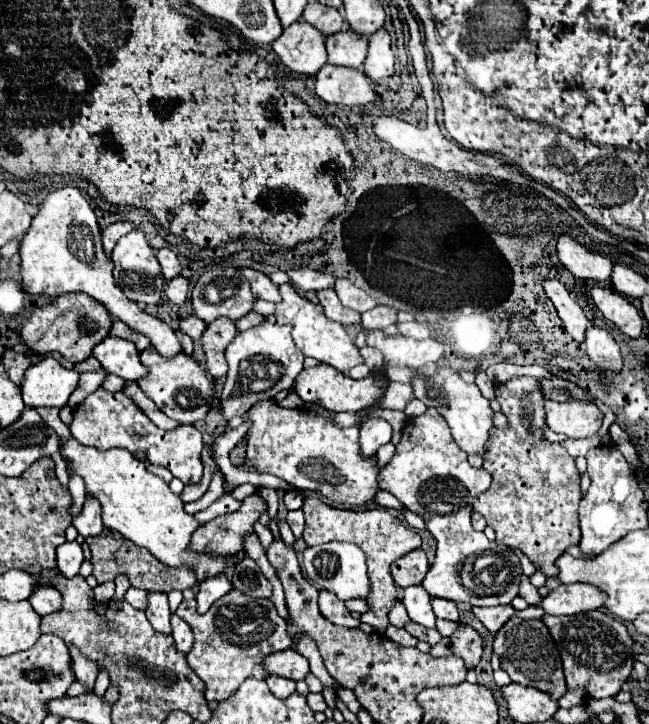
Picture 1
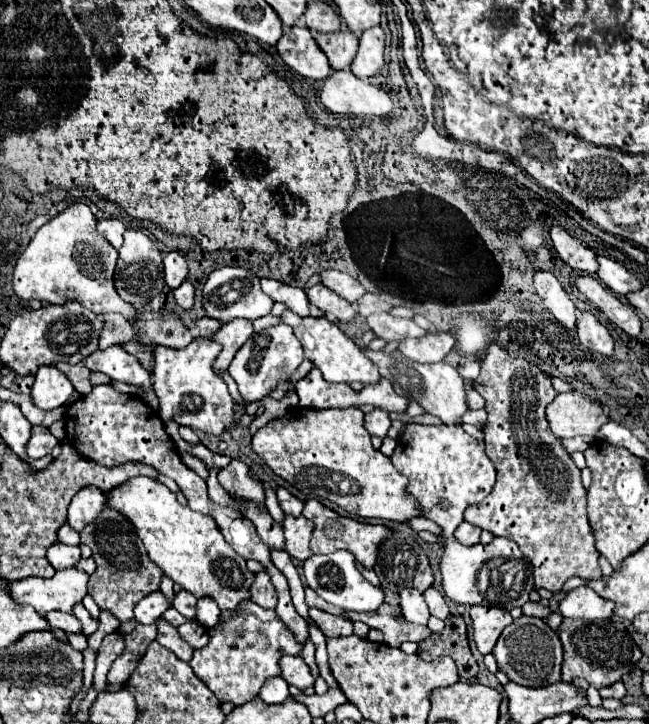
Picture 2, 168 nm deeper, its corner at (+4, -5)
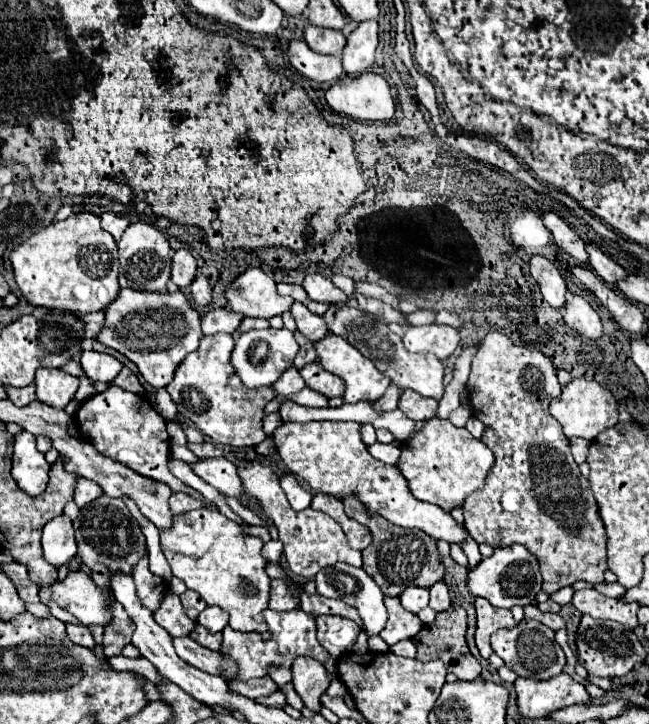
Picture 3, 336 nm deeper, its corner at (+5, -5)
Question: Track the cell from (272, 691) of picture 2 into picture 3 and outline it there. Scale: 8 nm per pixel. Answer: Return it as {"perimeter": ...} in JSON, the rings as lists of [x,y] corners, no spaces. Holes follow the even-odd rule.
{"perimeter":[[[261,677],[261,679],[249,679],[249,681],[233,681],[229,683],[229,691],[237,695],[245,695],[249,699],[257,699],[257,697],[275,693],[277,685],[269,677]]]}

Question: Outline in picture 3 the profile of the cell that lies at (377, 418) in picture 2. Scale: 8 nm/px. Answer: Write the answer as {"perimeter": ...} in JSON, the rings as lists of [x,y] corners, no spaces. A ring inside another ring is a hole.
{"perimeter":[[[393,383],[387,387],[387,391],[385,391],[385,395],[379,399],[379,401],[375,401],[373,403],[373,407],[377,409],[377,411],[393,411],[393,409],[397,409],[397,405],[399,405],[399,397],[401,397],[401,387],[395,387]]]}

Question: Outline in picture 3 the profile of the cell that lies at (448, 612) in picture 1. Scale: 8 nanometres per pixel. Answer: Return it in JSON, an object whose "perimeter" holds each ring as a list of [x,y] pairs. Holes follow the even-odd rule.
{"perimeter":[[[439,581],[439,583],[435,583],[431,589],[431,601],[429,601],[429,607],[433,609],[433,611],[445,611],[445,609],[449,609],[451,607],[451,597],[449,597],[449,587],[443,583],[443,581]]]}

